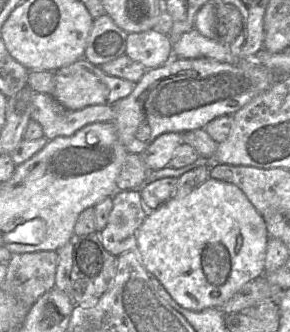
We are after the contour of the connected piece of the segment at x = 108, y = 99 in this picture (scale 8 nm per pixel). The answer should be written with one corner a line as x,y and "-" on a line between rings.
81,58
72,64
54,71
55,87
52,96
68,110
81,110
91,105
112,105
128,97
135,84
131,81
106,75
100,69

